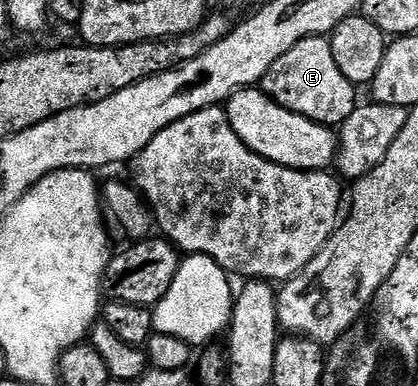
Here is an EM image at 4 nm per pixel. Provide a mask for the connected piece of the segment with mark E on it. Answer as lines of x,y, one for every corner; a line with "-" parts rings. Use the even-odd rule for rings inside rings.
326,36
301,39
289,47
289,51
269,67
261,88
281,107
328,127
339,127
353,115
357,106
356,86
341,75
341,67
337,67
337,59
333,59
333,47

